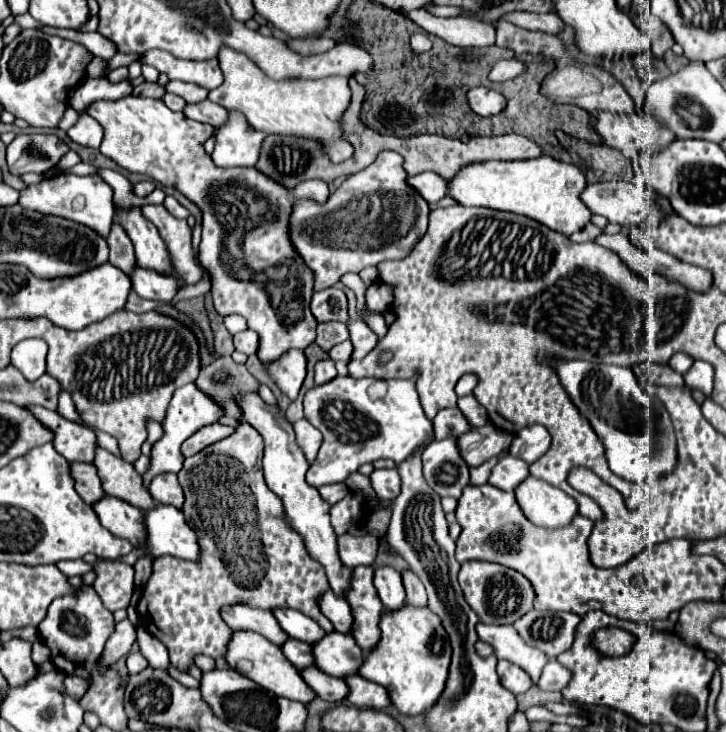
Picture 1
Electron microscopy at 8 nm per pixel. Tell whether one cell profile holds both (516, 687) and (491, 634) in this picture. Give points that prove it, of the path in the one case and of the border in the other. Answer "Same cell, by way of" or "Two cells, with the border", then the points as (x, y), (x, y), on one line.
Two cells, with the border (497, 659), (507, 659), (518, 665), (518, 667), (522, 667), (532, 678), (533, 684)

